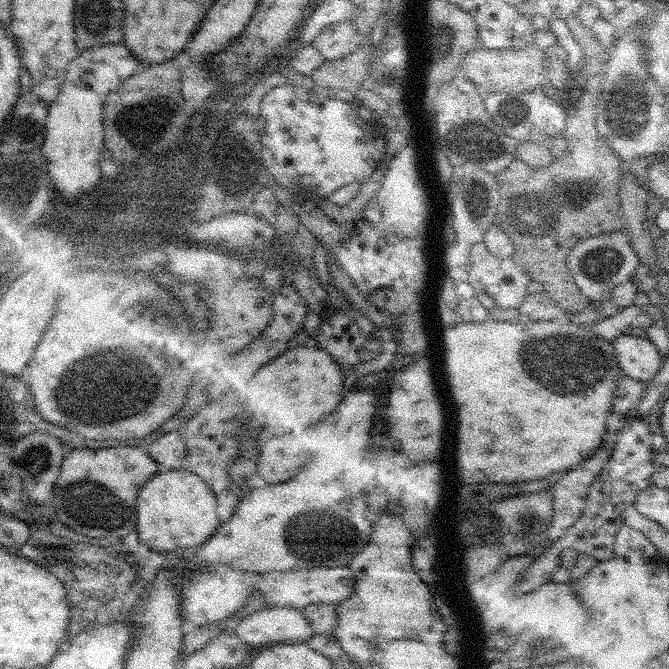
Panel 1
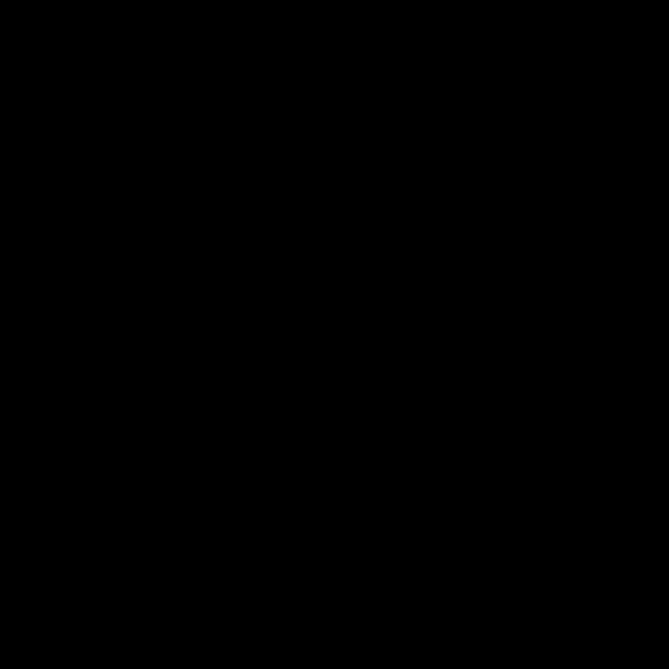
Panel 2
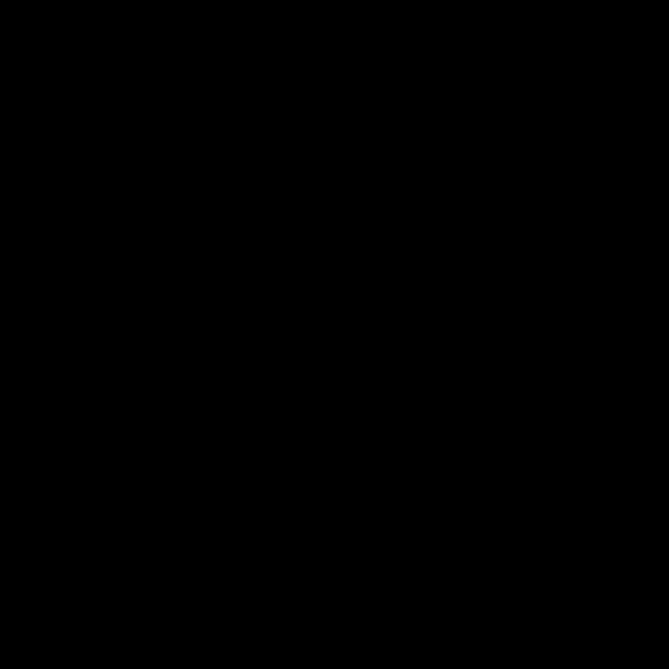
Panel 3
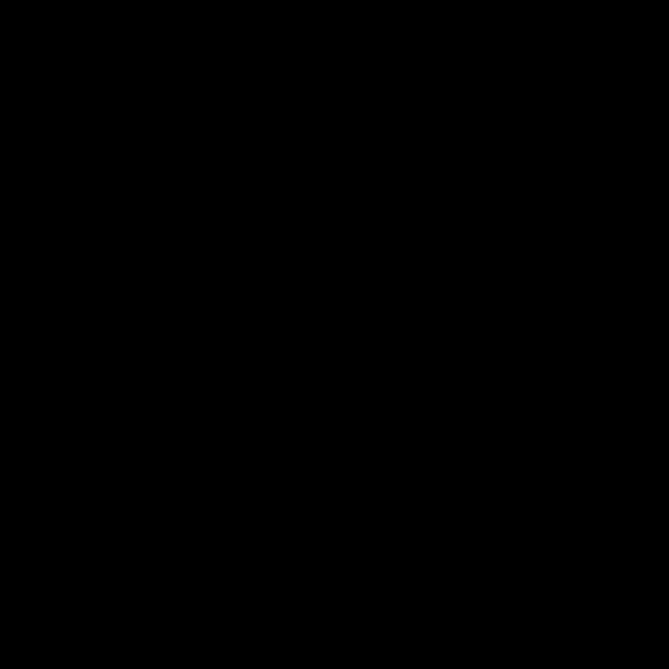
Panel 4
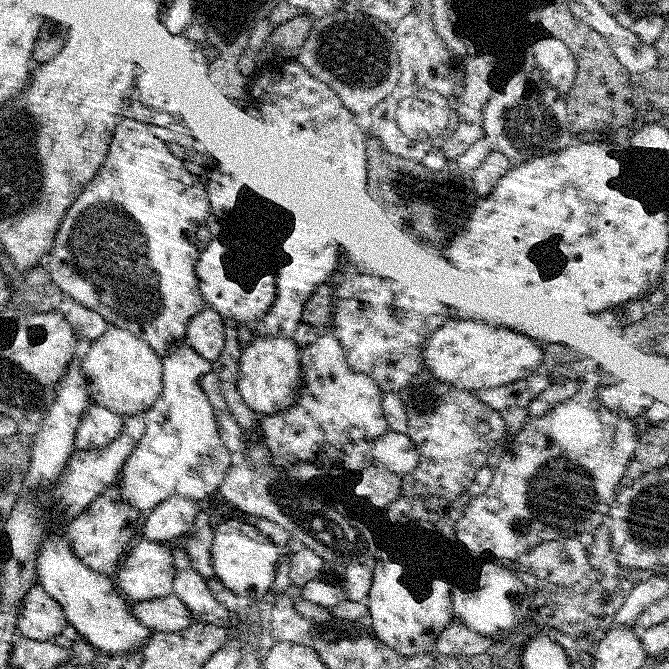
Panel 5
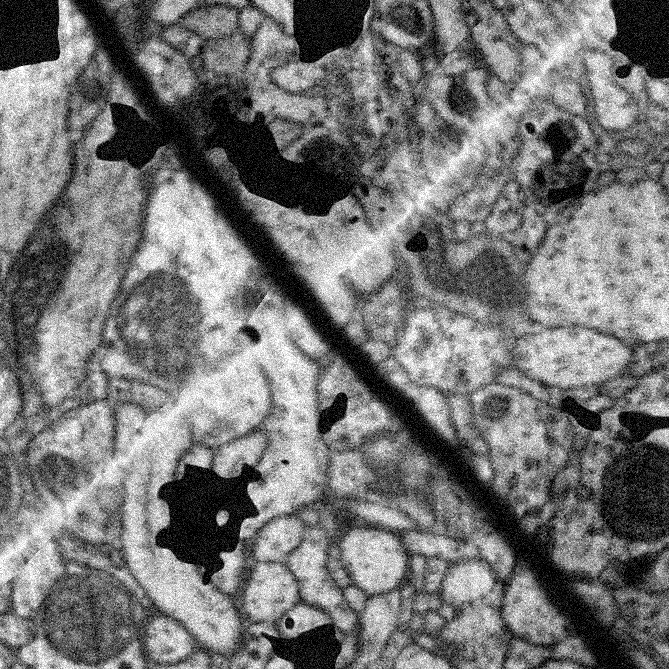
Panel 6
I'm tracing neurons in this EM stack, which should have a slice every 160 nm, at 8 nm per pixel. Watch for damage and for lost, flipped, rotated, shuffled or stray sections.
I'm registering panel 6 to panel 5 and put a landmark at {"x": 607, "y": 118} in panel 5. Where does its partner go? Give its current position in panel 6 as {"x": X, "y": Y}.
{"x": 636, "y": 160}

